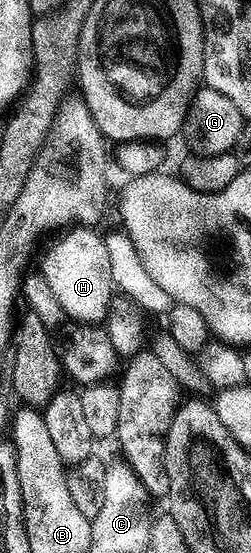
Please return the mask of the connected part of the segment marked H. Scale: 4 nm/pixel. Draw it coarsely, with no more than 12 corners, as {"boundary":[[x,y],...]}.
{"boundary":[[89,226],[53,239],[40,272],[65,317],[105,323],[116,287]]}

